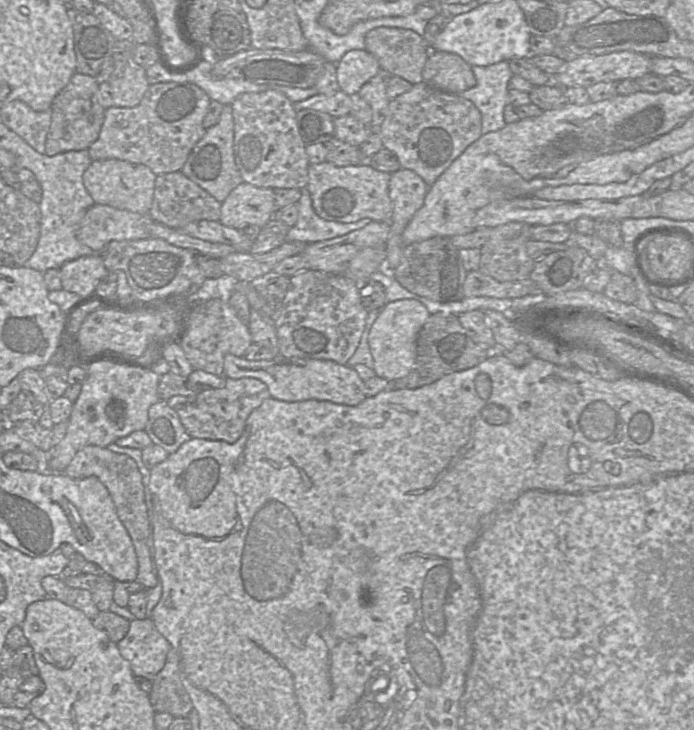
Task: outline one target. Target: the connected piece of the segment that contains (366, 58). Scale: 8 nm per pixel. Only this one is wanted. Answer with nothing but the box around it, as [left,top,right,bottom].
[336,50,380,96]

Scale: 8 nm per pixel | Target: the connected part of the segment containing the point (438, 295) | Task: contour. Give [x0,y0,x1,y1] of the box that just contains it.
[394,236,467,303]

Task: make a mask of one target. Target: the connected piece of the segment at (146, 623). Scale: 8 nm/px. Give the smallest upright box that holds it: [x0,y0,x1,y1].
[117,618,171,681]

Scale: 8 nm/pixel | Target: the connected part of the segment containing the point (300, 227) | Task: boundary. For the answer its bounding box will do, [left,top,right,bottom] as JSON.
[286,189,369,244]

